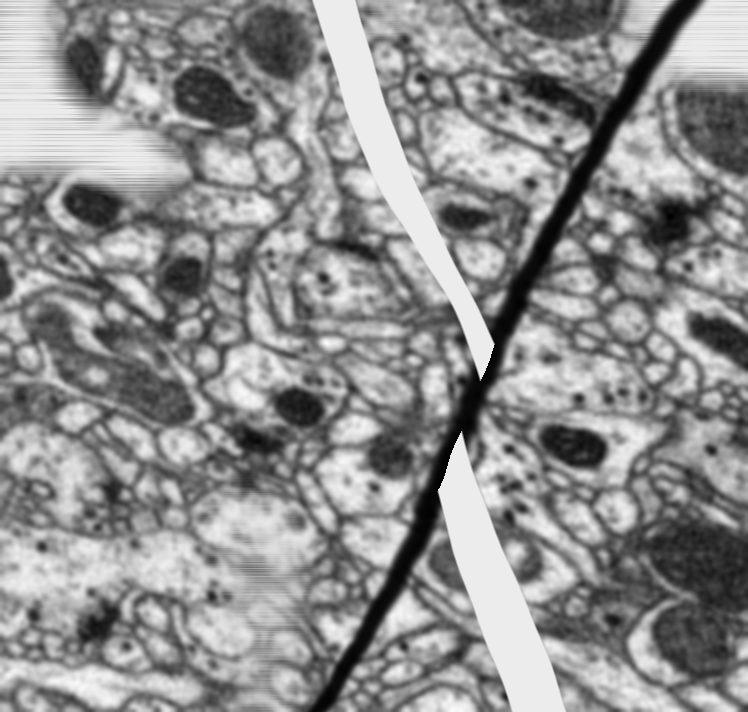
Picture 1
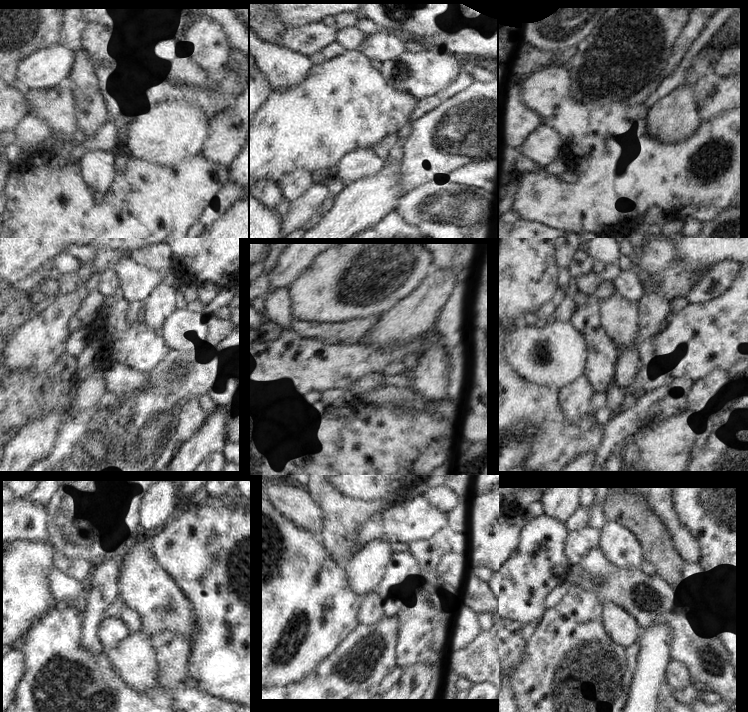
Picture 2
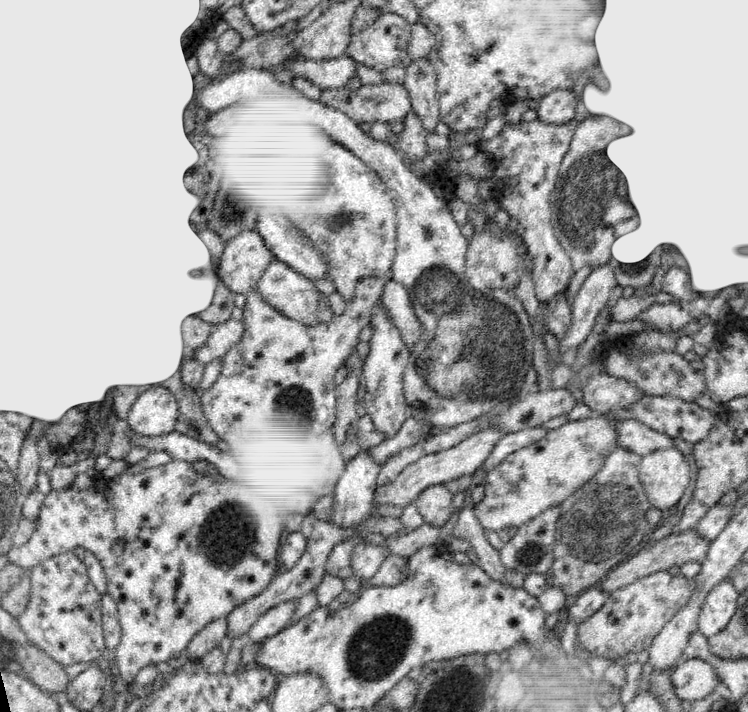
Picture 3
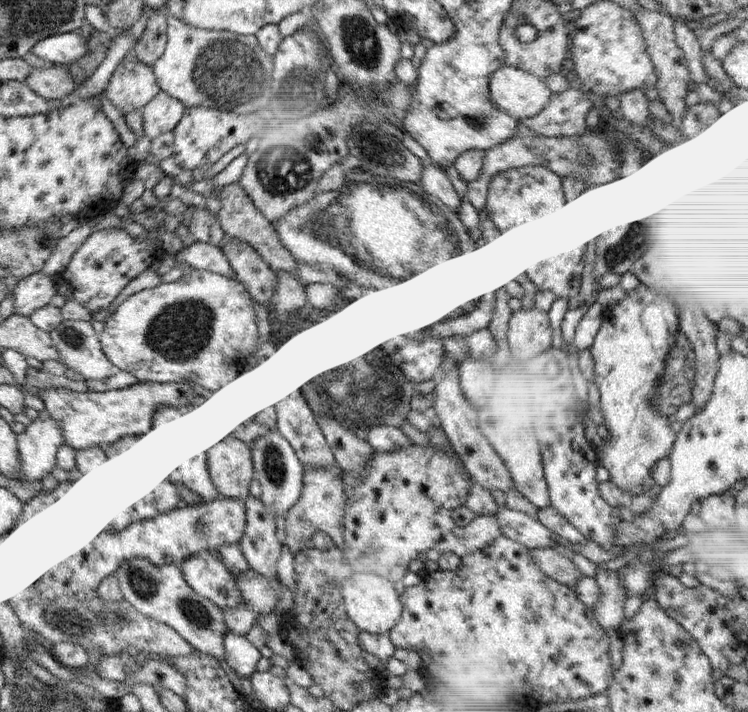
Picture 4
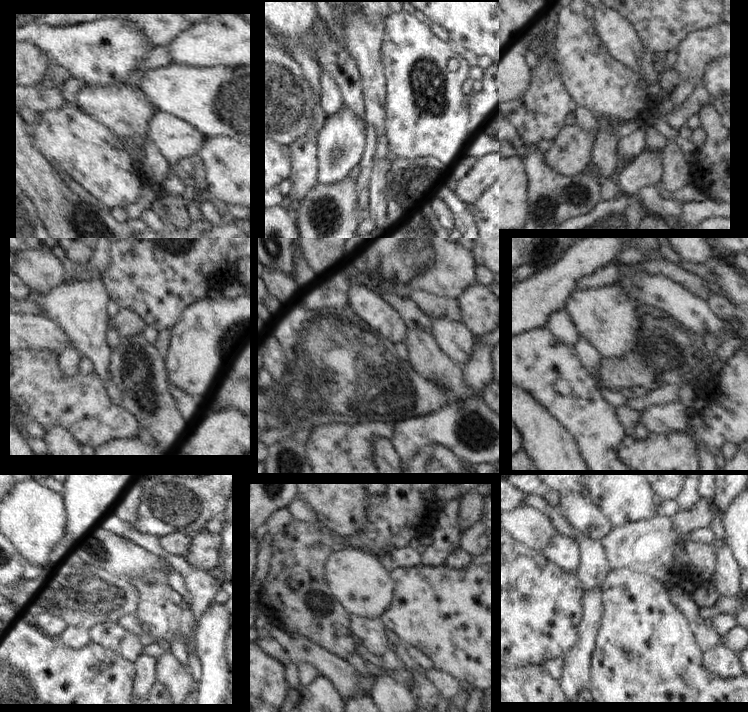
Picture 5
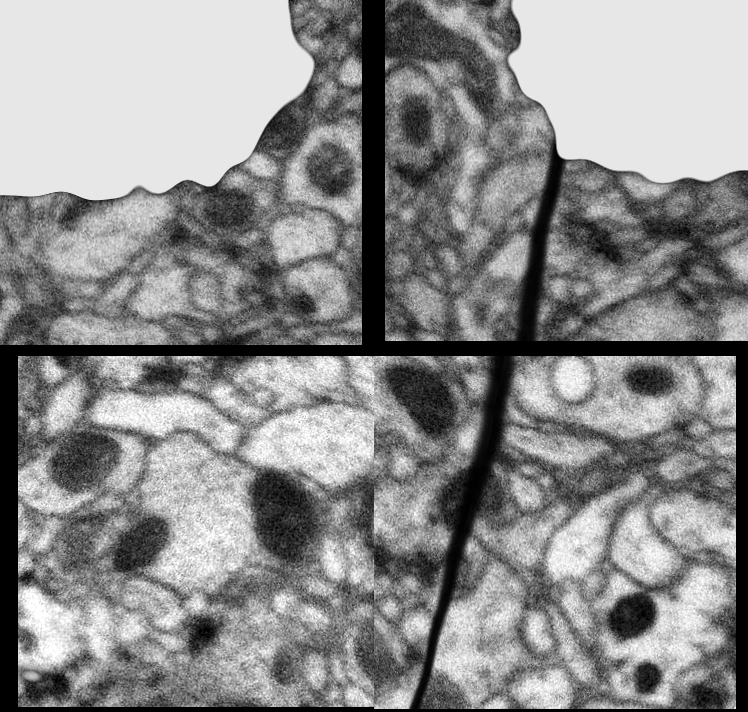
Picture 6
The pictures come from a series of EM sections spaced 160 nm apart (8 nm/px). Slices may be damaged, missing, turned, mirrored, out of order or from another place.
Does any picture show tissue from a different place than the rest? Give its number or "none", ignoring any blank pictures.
6

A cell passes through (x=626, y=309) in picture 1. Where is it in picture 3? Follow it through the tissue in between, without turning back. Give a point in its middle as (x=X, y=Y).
(x=326, y=38)

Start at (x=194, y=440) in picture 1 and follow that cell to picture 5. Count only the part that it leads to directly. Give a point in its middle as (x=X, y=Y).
(x=480, y=308)

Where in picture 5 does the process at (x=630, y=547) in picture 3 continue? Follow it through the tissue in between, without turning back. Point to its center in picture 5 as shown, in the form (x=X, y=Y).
(x=486, y=171)

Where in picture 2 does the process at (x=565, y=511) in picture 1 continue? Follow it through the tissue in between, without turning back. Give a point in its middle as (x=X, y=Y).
(x=517, y=121)

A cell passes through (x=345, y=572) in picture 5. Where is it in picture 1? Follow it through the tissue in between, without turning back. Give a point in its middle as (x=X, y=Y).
(x=279, y=163)

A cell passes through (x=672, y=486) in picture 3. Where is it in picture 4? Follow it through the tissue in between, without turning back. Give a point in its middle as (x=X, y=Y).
(x=522, y=96)

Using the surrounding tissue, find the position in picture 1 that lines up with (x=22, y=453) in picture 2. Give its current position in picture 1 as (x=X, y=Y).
(x=12, y=369)

